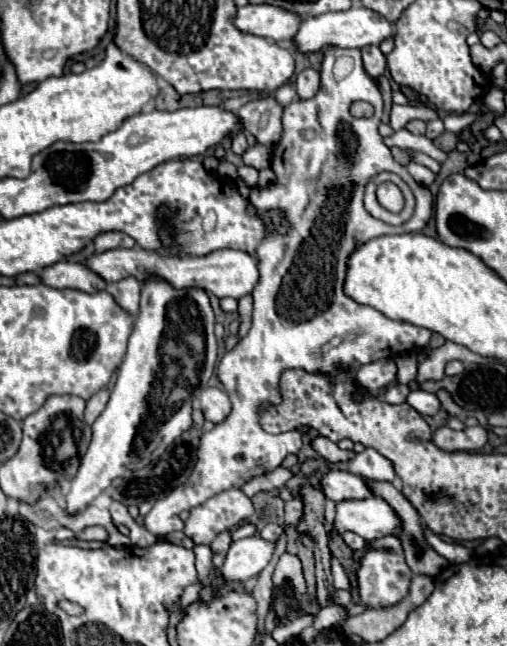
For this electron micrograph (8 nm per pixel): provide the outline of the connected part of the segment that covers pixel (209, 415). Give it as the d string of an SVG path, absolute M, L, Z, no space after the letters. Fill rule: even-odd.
M217 387L203 389L199 395L199 401L201 401L205 419L209 419L211 423L221 423L221 419L229 415L229 397Z

